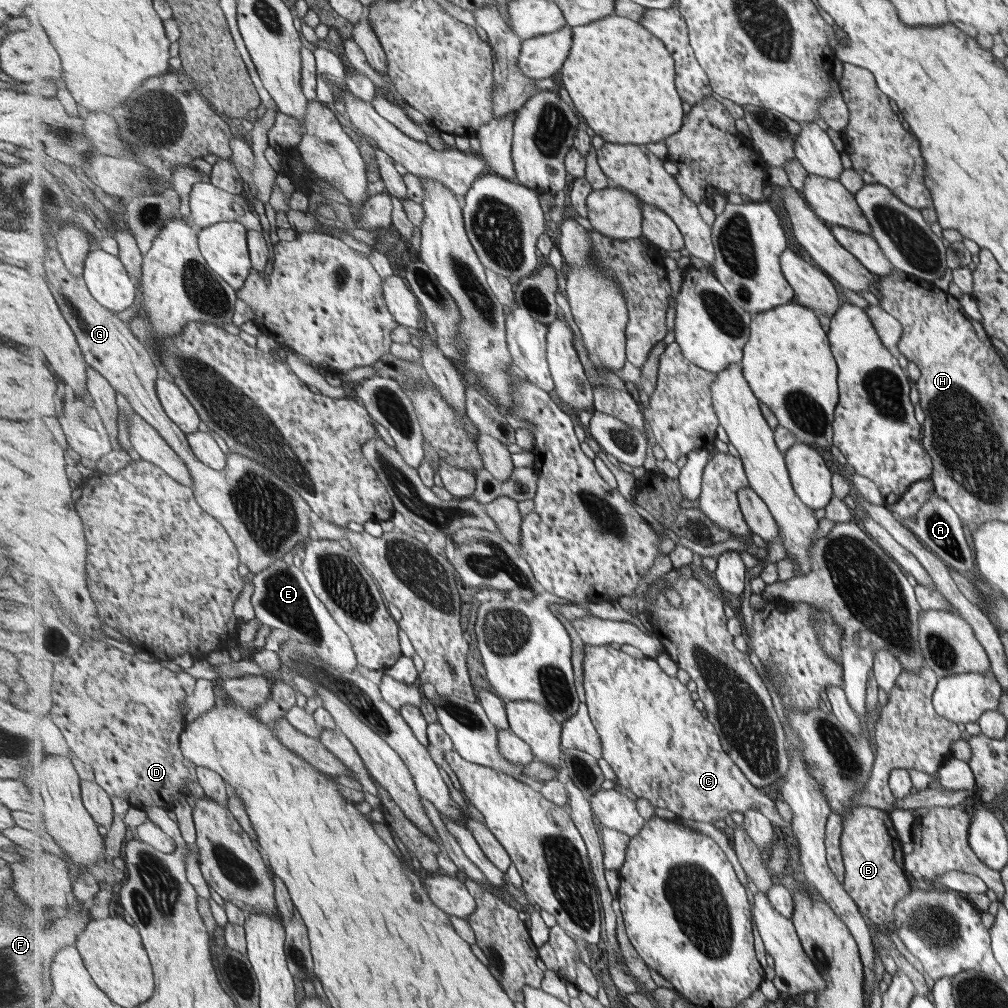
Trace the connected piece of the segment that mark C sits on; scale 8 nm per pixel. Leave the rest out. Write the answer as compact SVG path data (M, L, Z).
M584 641L583 644L582 684L585 704L601 738L601 757L614 772L621 787L627 788L637 797L647 799L655 807L672 811L676 819L720 826L723 819L730 817L733 812L743 814L757 810L783 831L792 833L792 824L781 817L776 802L763 791L759 792L759 787L749 780L723 748L722 737L715 725L705 716L704 711L695 708L691 690L683 681L677 676L665 674L655 659L650 657L635 658L621 648L615 650L609 645L593 646Z

